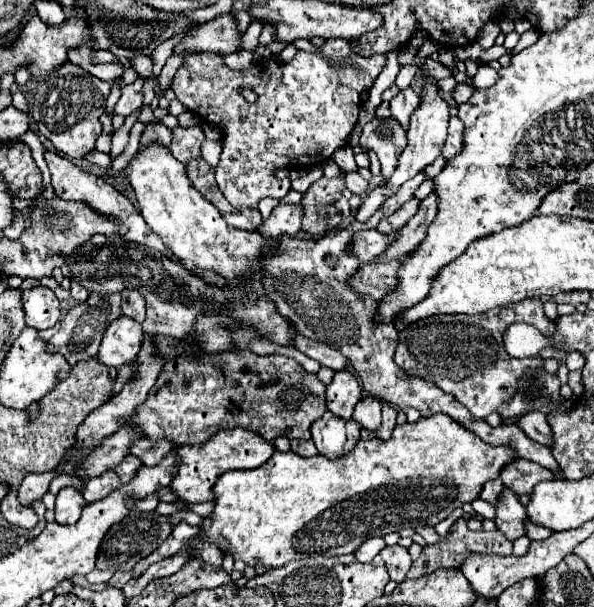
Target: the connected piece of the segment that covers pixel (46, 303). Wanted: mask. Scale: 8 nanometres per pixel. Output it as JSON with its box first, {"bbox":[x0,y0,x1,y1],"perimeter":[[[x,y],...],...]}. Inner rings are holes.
{"bbox":[23,285,61,329],"perimeter":[[[41,285],[23,291],[23,309],[27,325],[35,329],[49,329],[61,319],[59,299],[51,289]]]}

